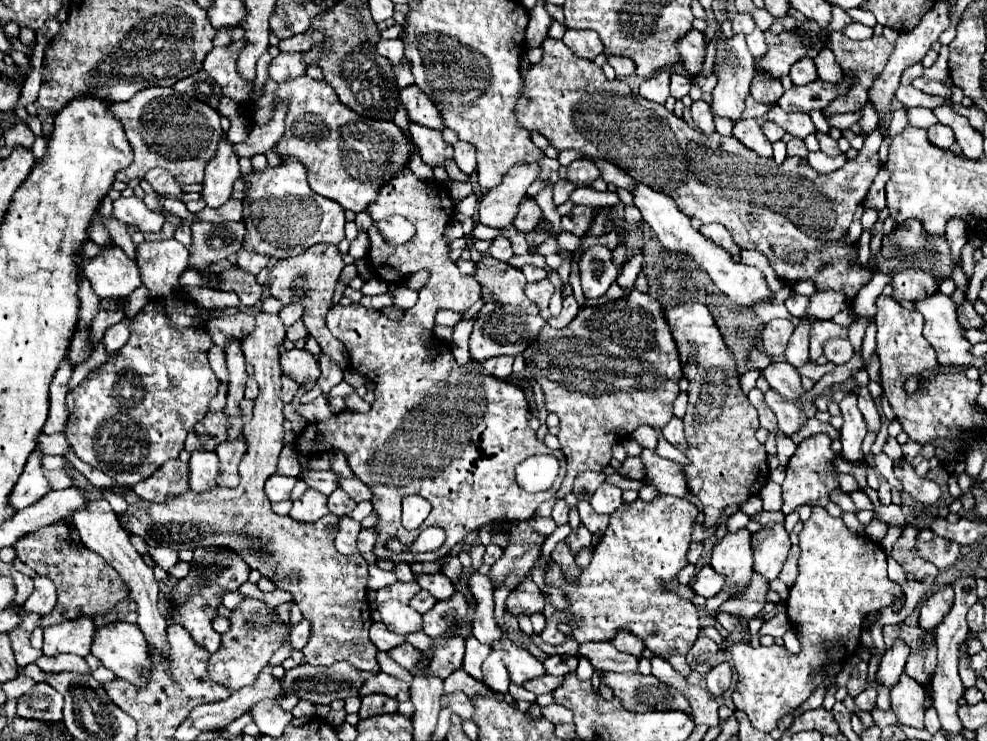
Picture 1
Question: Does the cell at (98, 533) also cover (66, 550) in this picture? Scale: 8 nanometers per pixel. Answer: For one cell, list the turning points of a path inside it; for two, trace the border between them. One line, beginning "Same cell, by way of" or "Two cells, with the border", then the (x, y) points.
Two cells, with the border (80, 541), (85, 546), (88, 546), (89, 550), (93, 550), (93, 552), (102, 556), (117, 570), (125, 581)

